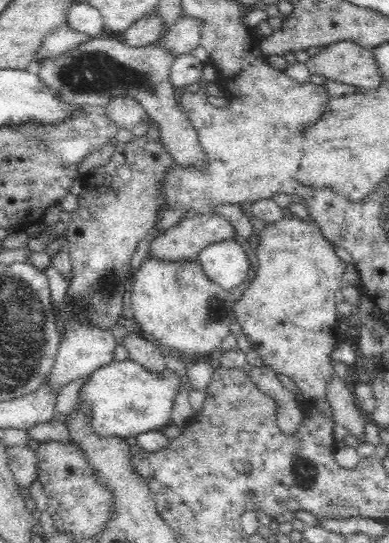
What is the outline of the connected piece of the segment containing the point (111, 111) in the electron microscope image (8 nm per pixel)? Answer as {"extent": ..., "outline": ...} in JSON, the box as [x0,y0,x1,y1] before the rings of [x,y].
{"extent":[101,95,147,130],"outline":[[[113,95],[105,108],[101,108],[103,113],[107,115],[119,128],[132,130],[141,121],[147,121],[147,113],[141,103],[131,98],[131,95],[123,95],[119,97]]]}

